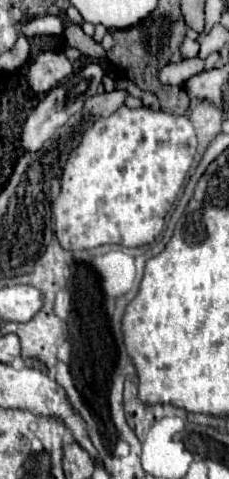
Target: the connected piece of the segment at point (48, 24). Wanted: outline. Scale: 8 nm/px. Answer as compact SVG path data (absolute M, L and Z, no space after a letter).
M44 16L44 18L34 18L34 20L26 20L22 24L22 28L36 28L40 32L62 32L62 20L56 16Z

